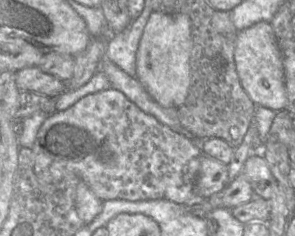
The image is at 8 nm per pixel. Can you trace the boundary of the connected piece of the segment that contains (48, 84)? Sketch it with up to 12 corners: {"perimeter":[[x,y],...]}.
{"perimeter":[[38,67],[17,71],[20,91],[57,98],[63,81]]}

